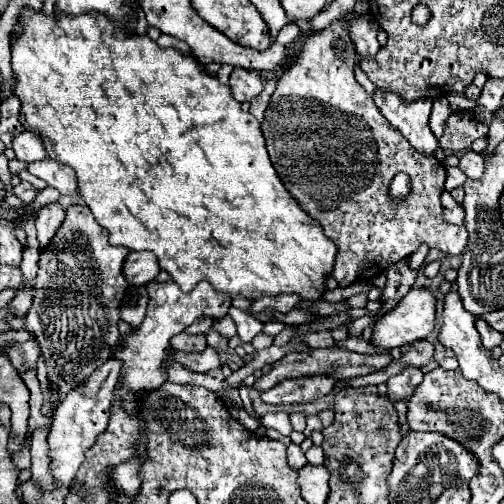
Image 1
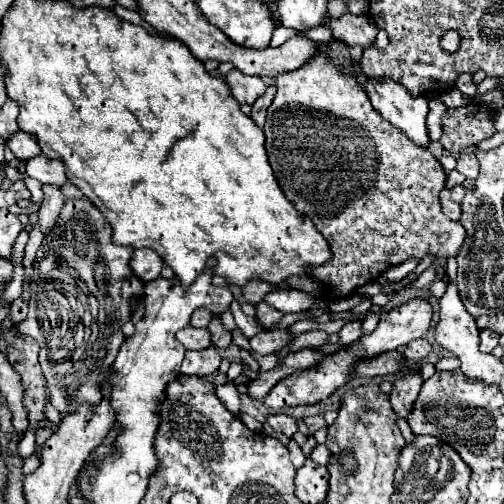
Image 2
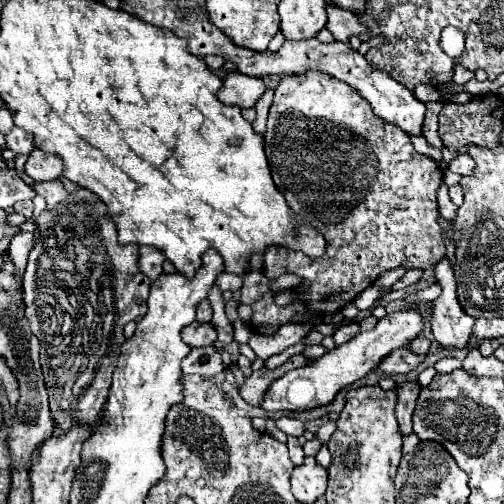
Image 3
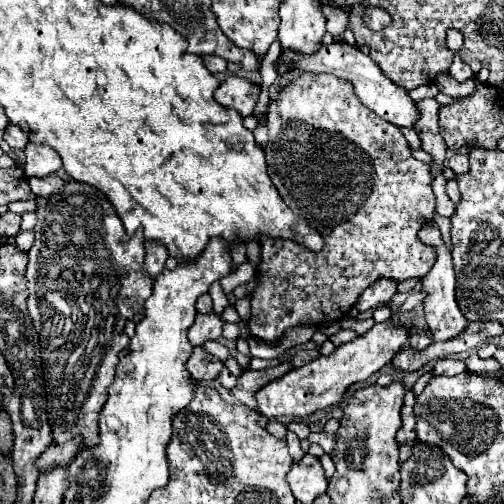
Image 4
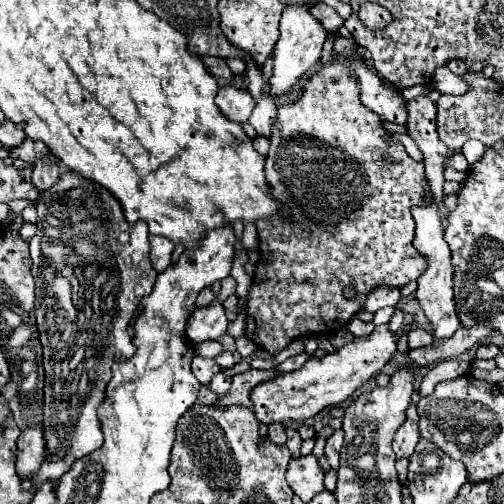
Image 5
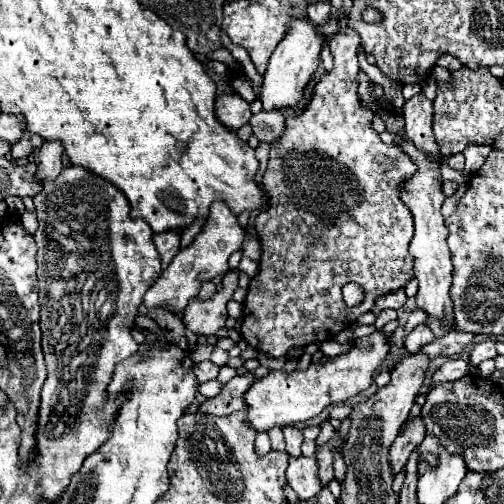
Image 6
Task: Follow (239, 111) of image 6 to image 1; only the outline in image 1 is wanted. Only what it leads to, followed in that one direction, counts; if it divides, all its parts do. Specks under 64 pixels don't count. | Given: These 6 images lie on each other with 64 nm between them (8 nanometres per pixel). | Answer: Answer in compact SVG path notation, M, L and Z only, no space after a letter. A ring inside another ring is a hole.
M234 68L230 74L230 88L238 102L248 102L264 90L260 72L248 72L244 68Z

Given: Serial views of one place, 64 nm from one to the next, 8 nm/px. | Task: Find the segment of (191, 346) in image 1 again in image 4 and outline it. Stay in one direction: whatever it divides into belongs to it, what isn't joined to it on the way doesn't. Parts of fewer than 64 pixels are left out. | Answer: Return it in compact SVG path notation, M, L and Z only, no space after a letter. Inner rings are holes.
M216 312L196 314L194 324L188 328L188 340L192 346L202 346L206 340L216 340L222 334L224 320Z

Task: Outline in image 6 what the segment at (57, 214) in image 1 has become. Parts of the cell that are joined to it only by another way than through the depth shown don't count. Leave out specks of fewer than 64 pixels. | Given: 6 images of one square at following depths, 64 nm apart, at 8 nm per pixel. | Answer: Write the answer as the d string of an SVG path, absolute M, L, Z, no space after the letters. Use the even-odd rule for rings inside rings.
M44 142L38 152L34 152L34 162L38 166L38 178L54 180L62 172L62 144L60 142Z

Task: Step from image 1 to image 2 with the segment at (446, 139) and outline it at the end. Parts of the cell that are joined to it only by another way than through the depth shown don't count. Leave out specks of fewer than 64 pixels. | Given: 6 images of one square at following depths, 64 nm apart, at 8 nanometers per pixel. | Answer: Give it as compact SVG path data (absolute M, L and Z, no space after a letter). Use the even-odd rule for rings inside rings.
M478 104L448 108L442 118L440 144L452 154L472 152L478 142L488 140L496 134L492 116L494 112L490 108L482 108Z

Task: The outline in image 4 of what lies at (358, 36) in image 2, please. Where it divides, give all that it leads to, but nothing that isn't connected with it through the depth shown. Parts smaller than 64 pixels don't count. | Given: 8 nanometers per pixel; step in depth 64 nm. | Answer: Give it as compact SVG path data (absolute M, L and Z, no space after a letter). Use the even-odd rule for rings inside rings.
M322 5L322 12L326 16L326 30L334 36L340 38L342 32L348 28L348 14L342 12L340 8Z

